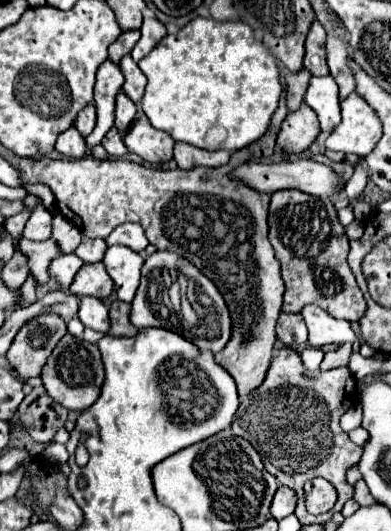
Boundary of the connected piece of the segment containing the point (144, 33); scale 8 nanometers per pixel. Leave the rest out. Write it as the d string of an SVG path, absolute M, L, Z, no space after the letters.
M145 17L143 19L143 27L141 27L141 39L135 45L135 49L131 51L133 61L141 61L165 37L165 33L167 31L165 31L165 25L161 21L157 21L155 17L153 19Z

